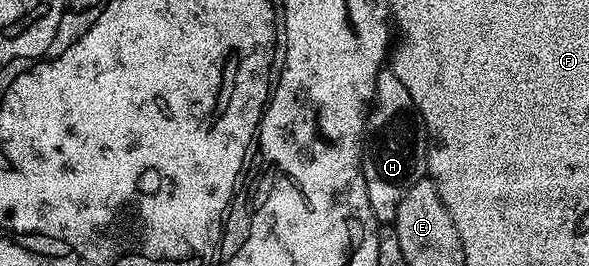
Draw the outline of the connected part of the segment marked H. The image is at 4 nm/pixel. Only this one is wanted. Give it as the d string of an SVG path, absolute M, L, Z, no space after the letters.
M382 68L377 73L375 92L369 108L369 117L365 119L365 137L361 140L361 171L367 184L367 200L371 200L371 212L378 223L396 223L399 204L403 196L416 182L426 177L427 167L431 161L431 135L425 130L425 121L403 80L395 76L391 68Z

